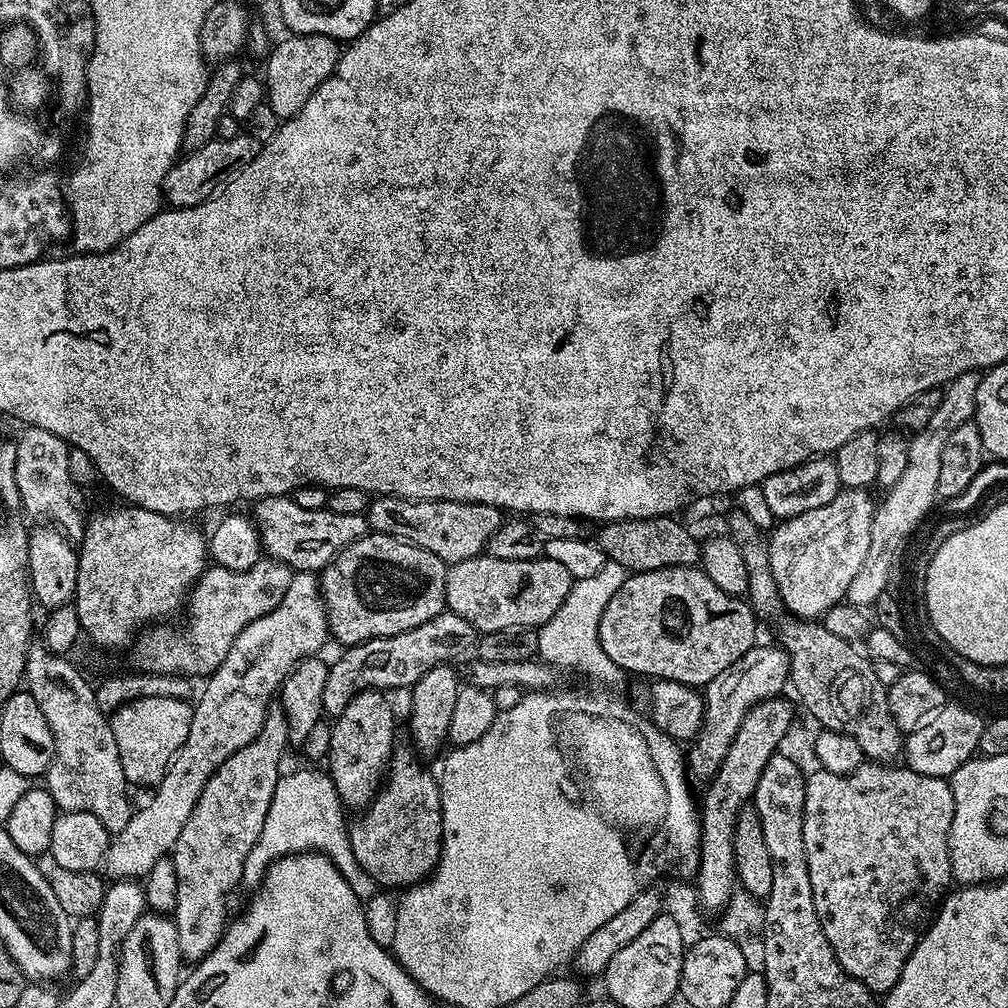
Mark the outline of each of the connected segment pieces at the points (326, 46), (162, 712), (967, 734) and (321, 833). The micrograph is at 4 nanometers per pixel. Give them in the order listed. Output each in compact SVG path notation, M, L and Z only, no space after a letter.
M299 34L285 35L285 40L280 45L273 47L266 57L262 79L266 89L266 103L274 114L283 122L296 116L310 94L330 78L330 74L336 69L336 63L340 61L341 45L332 36L322 34Z
M139 697L111 713L114 742L118 742L118 758L122 758L122 770L126 774L129 785L159 784L164 776L164 769L175 758L176 751L180 749L182 742L186 742L186 734L190 734L192 709L193 705L189 701L174 697Z
M945 702L938 710L934 710L934 714L926 714L926 718L922 718L922 722L918 722L916 729L907 733L902 744L903 755L905 757L908 755L907 767L913 768L918 774L951 778L966 761L977 755L985 723L985 717L980 717L978 713L971 712L970 709L963 708L960 704Z
M300 768L297 772L285 771L274 790L274 798L270 798L270 810L266 810L266 822L262 822L262 834L258 834L258 842L254 842L254 850L246 854L243 887L255 890L264 880L264 872L274 861L283 856L293 856L299 852L323 852L334 862L334 866L350 882L350 890L358 894L361 902L367 902L376 895L376 881L358 866L358 858L354 858L354 850L350 850L348 838L349 823L344 820L346 809L340 803L340 796L327 771L315 772L312 768Z

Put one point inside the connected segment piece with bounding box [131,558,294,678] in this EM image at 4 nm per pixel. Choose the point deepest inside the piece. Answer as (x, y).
(221, 603)

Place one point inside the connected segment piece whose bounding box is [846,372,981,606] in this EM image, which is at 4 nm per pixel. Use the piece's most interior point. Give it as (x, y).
(908, 502)

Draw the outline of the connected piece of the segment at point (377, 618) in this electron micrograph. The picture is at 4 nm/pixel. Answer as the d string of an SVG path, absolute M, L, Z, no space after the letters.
M369 531L367 536L358 538L358 542L346 546L319 573L320 594L328 610L331 639L341 640L344 646L365 644L367 640L402 634L406 630L414 630L414 626L422 626L422 622L445 611L447 573L448 565L438 558L438 554L430 554L430 550L422 550L397 536Z

